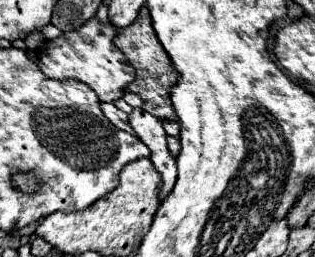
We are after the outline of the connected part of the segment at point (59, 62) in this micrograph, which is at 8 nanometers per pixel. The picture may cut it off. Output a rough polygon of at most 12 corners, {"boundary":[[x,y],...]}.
{"boundary":[[93,18],[43,42],[37,64],[81,80],[99,100],[121,98],[135,68]]}

